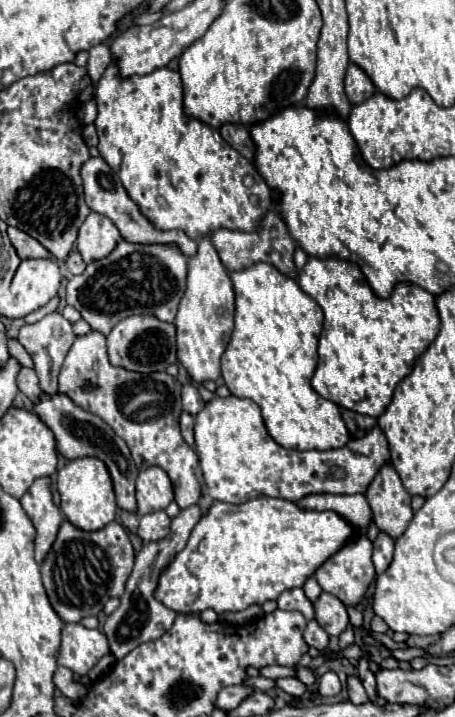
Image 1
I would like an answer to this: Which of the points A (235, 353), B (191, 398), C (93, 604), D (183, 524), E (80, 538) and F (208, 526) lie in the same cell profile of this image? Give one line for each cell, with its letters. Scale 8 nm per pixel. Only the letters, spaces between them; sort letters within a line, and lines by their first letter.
A
B
C E
D
F

